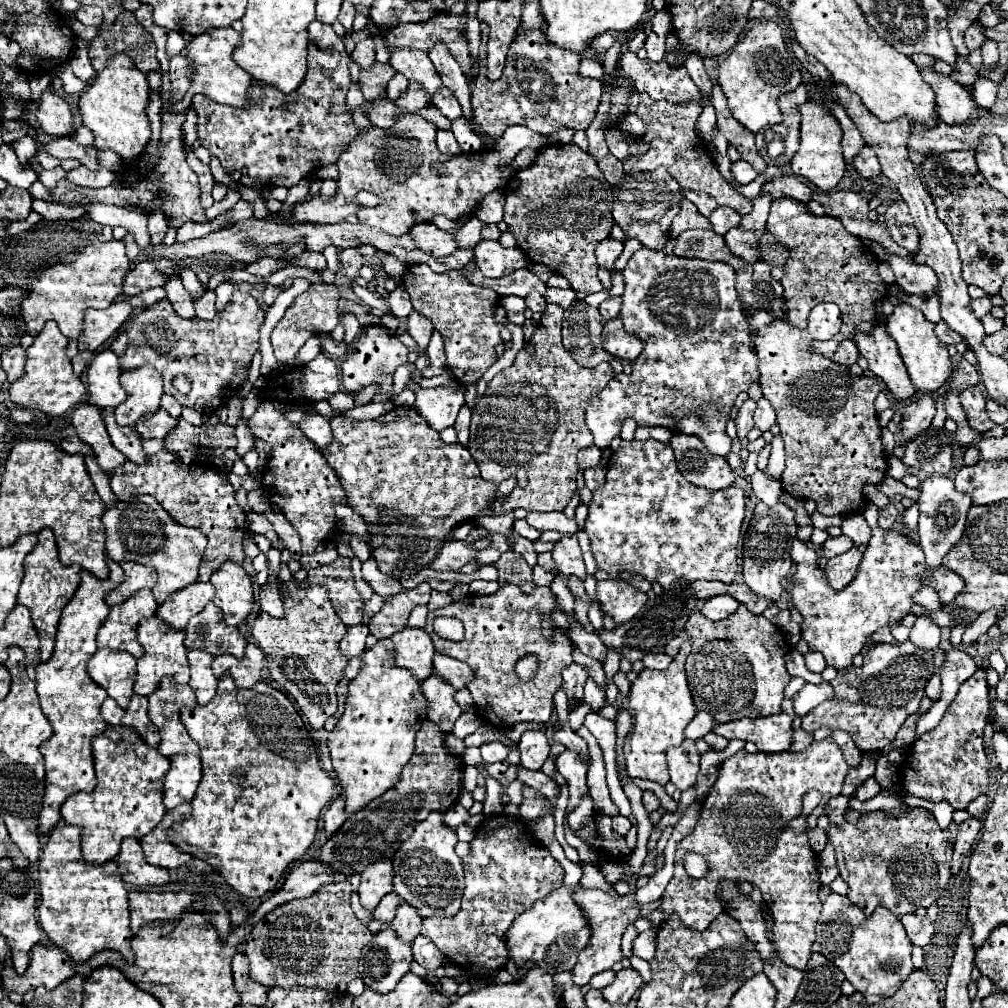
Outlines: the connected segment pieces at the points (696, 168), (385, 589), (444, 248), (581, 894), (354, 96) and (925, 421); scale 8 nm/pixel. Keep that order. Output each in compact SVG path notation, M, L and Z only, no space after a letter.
M653 101L651 105L643 105L639 103L637 107L637 117L645 123L645 135L641 137L641 141L645 141L649 145L647 153L643 155L629 155L623 161L623 169L629 175L641 173L641 171L653 171L659 165L665 165L669 175L675 177L681 187L691 189L691 191L703 191L709 193L711 197L717 199L719 205L729 205L733 207L737 213L745 215L753 209L753 201L743 197L739 191L735 191L725 179L723 175L717 171L717 165L713 163L713 159L709 157L709 153L705 153L699 137L697 137L697 119L701 115L703 107L699 101L689 101L689 103L669 103L669 101Z
M371 557L363 563L363 579L373 587L375 593L386 598L388 596L395 596L401 591L401 585L397 579L389 579L385 573L381 573L377 569L377 561Z
M428 222L417 223L411 229L411 237L415 245L433 257L447 257L457 247L453 245L453 235Z
M577 889L575 899L577 899L577 903L581 903L581 909L585 911L585 915L591 923L591 929L593 929L589 947L585 951L581 951L577 965L572 969L573 982L582 987L589 983L589 979L595 973L611 969L621 959L621 937L623 937L629 921L635 921L641 915L639 915L637 903L631 895L625 895L621 899L613 899L609 893L605 893L601 889Z
M351 83L351 89L347 93L347 109L351 113L355 113L359 107L363 107L363 103L365 103L365 99L361 95L361 89L357 87L357 83Z
M919 393L909 405L903 409L901 423L901 441L907 443L915 433L927 429L935 417L935 399L931 393Z

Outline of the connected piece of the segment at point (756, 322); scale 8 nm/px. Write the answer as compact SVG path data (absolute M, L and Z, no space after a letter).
M753 311L751 323L749 323L749 327L751 327L751 351L755 351L755 349L753 349L753 339L755 339L753 329L765 327L765 325L769 325L769 323L771 323L771 319L769 319L769 313L767 313L767 311Z

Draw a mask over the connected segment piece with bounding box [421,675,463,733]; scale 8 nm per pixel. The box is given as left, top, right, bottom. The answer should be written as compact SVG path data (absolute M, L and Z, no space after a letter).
M439 675L427 677L423 681L421 689L425 691L425 695L429 699L427 717L433 723L437 723L443 733L449 733L453 729L453 723L457 721L457 717L463 713L461 707L457 705L457 701L455 701L457 689Z

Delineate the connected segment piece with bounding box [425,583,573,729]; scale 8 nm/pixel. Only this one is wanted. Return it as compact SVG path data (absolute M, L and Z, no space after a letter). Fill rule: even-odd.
M505 583L497 593L483 597L465 597L443 609L431 611L427 615L425 631L433 639L439 653L453 659L465 661L477 671L477 679L469 685L469 691L479 707L481 717L499 729L513 727L515 723L535 721L543 723L549 719L553 709L553 695L561 687L561 671L573 663L573 647L565 633L553 625L553 639L545 639L541 621L551 619L555 609L555 595L549 587L535 587L531 593L523 593L517 585ZM439 615L457 617L465 627L463 641L441 639L433 631L433 621ZM535 653L541 661L541 671L529 683L519 681L515 675L515 663L527 655Z

